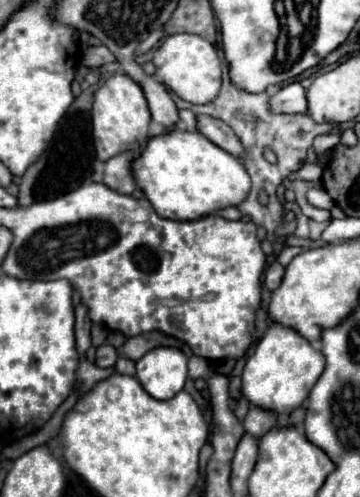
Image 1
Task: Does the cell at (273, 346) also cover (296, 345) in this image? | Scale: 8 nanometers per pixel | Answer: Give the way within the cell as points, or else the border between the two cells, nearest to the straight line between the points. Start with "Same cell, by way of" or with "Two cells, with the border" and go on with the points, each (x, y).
Same cell, by way of (286, 340)

